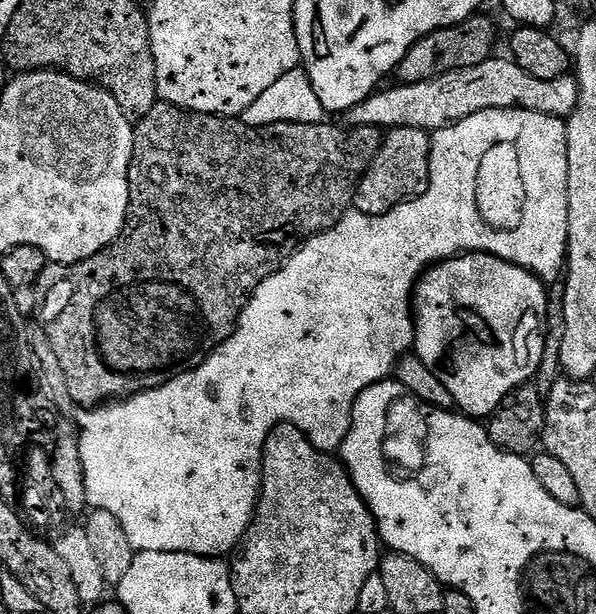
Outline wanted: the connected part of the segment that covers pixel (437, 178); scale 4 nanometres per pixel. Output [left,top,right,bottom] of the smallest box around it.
[77,108,569,558]

